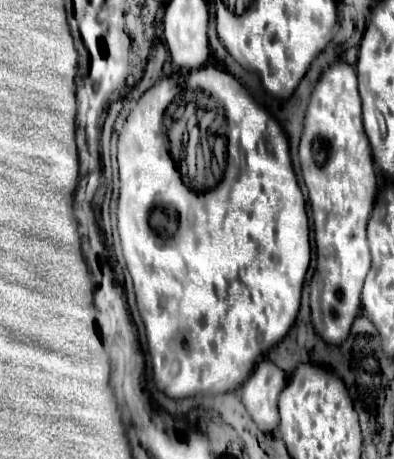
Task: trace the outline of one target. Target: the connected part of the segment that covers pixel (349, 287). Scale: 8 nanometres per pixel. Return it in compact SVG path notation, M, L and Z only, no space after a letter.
M344 61L328 67L316 83L316 89L310 97L308 113L304 119L304 133L300 139L300 167L302 177L308 187L312 219L314 219L314 237L318 247L318 265L310 283L310 311L312 325L316 335L330 345L340 345L360 315L360 291L364 279L370 271L370 249L366 241L366 221L372 211L374 195L377 191L377 173L374 161L370 157L370 143L362 127L362 105L358 97L358 83L354 67Z

